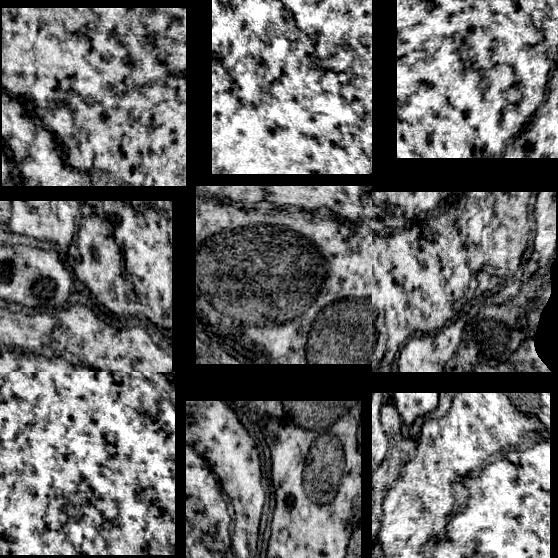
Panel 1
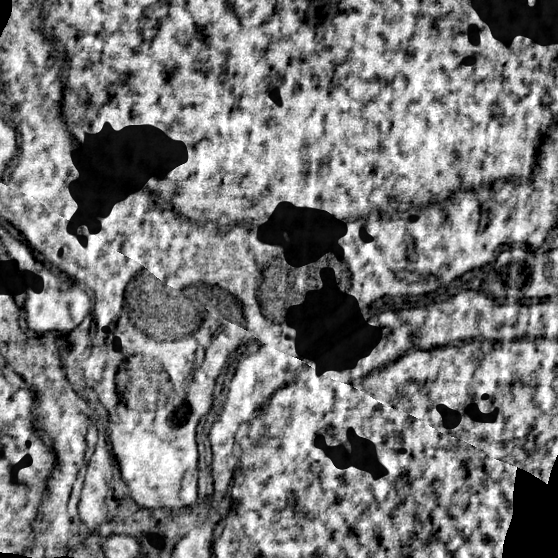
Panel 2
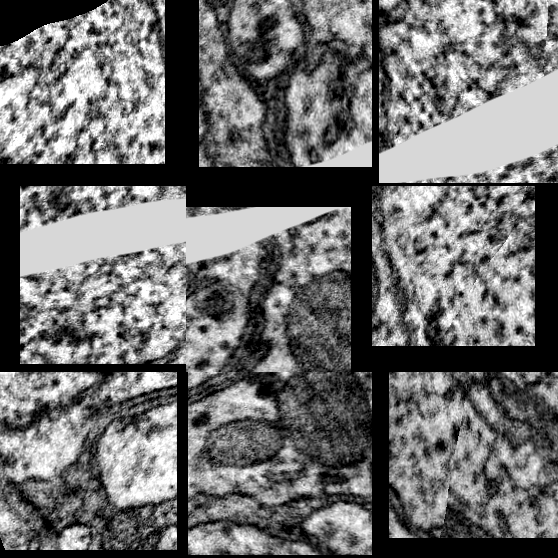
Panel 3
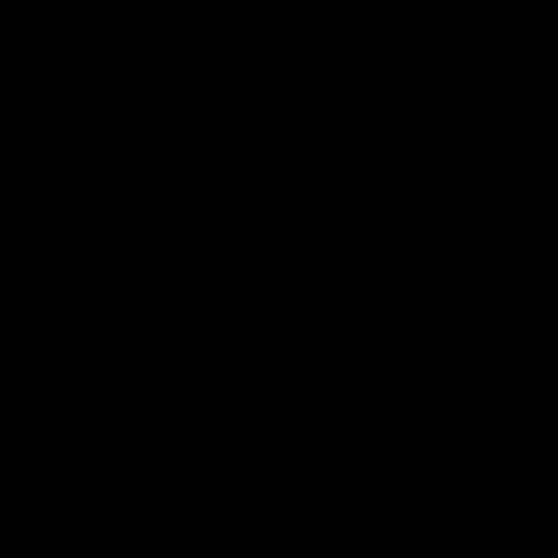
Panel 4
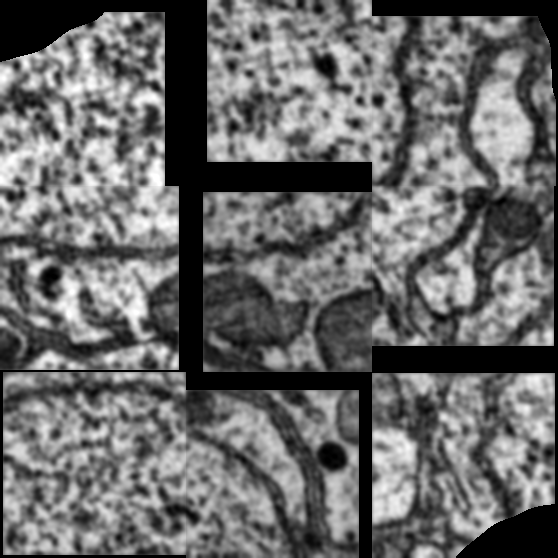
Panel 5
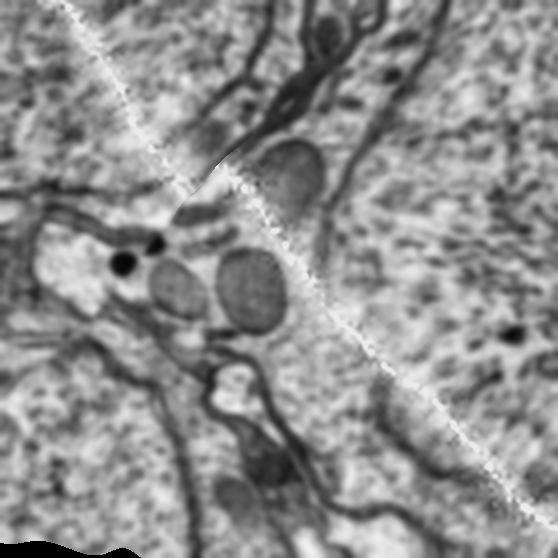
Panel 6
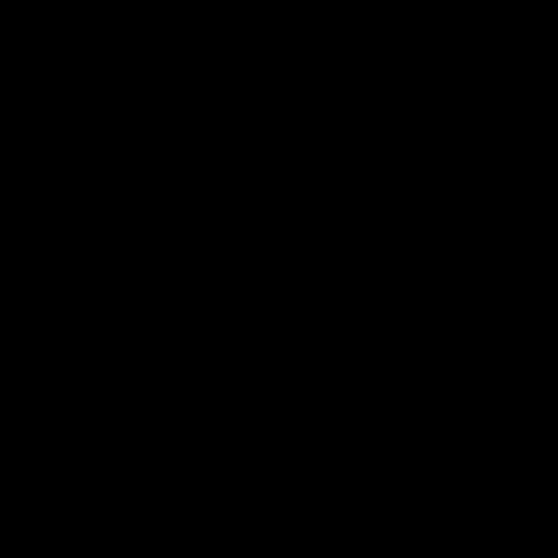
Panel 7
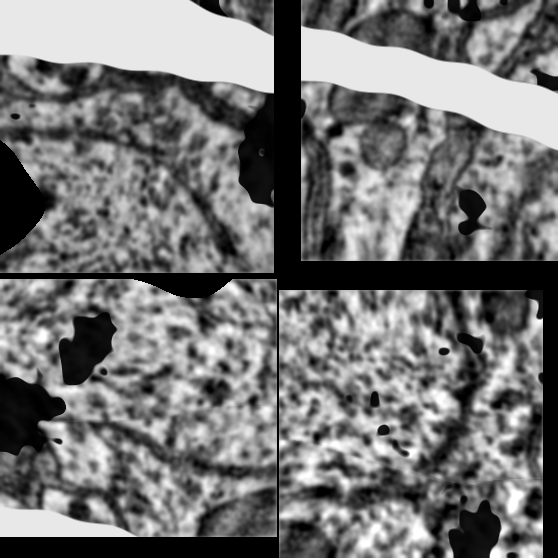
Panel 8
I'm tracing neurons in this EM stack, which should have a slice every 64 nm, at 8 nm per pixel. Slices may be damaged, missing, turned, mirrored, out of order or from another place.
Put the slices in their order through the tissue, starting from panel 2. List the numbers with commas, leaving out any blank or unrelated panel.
2, 6, 5, 1, 3, 8

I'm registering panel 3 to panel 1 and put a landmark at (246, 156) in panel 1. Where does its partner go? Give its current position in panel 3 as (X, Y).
(412, 210)

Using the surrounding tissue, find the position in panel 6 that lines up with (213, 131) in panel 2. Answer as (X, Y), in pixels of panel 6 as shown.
(439, 292)

